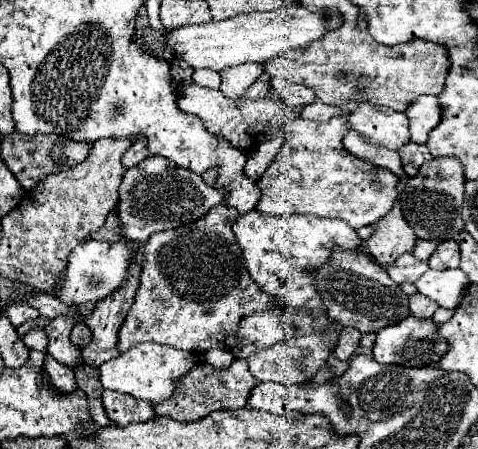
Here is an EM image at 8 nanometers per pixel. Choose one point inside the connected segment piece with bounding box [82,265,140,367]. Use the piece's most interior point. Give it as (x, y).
(104, 322)

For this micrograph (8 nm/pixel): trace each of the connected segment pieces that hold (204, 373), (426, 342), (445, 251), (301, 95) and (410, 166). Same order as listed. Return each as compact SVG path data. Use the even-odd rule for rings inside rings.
M234 359L230 369L226 369L226 371L216 371L214 367L210 367L206 363L198 363L184 379L180 379L172 399L164 401L160 405L154 405L154 409L158 415L168 415L176 421L196 421L196 419L202 419L202 417L210 415L212 411L218 411L218 409L242 409L242 407L246 407L252 385L256 385L256 383L258 381L248 371L246 359Z
M408 315L404 321L384 327L378 331L376 335L376 343L374 343L374 359L378 363L396 363L396 365L406 365L406 367L440 367L440 357L446 353L448 341L444 341L444 337L440 337L438 333L438 323L434 323L432 319L418 319ZM406 355L414 355L412 359L408 359Z
M454 239L442 241L438 245L438 249L434 251L434 255L430 257L428 265L430 265L430 269L438 269L438 271L456 269L460 265L460 249L458 249L458 243Z
M272 79L272 87L274 87L274 91L278 91L282 101L286 101L288 105L298 107L298 109L316 101L316 95L312 89L308 89L304 85L296 85L286 79Z
M408 143L404 145L404 149L398 151L400 153L400 159L402 159L402 165L404 165L404 173L408 177L414 177L418 173L418 169L432 159L432 155L428 153L428 147L426 145L416 145L416 143Z

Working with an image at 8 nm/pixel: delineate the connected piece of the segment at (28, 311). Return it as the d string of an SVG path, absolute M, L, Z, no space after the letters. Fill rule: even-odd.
M22 301L12 303L10 307L6 307L6 315L10 317L14 327L20 327L22 323L26 323L30 319L38 319L40 317L40 313L34 307L30 307L28 303L22 303Z

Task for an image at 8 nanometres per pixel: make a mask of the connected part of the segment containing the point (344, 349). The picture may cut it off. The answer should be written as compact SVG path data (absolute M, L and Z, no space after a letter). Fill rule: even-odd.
M346 327L342 333L340 333L340 339L334 347L334 355L340 359L340 361L348 361L354 357L354 353L358 351L360 347L360 337L362 333L358 333L356 329L352 327Z

